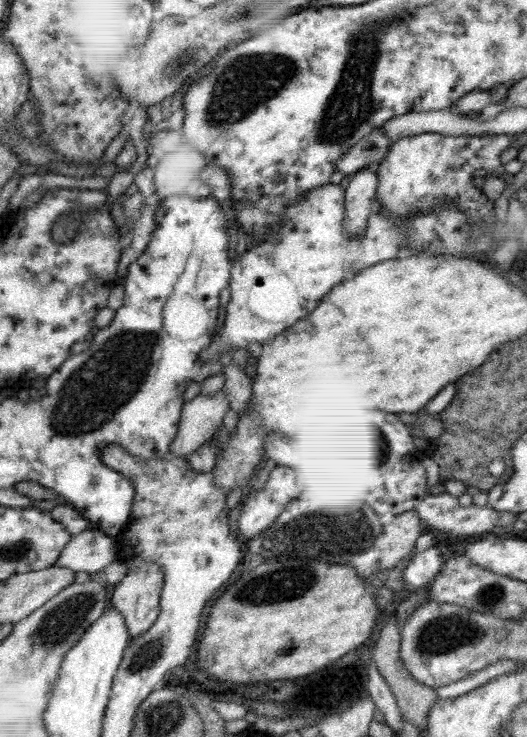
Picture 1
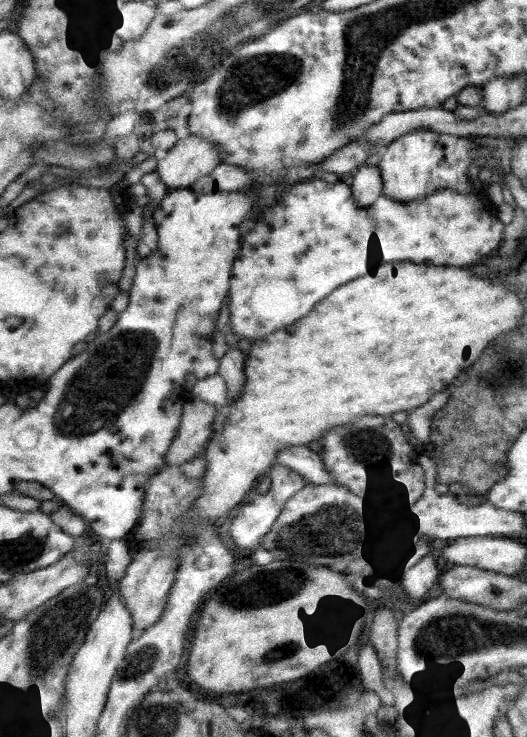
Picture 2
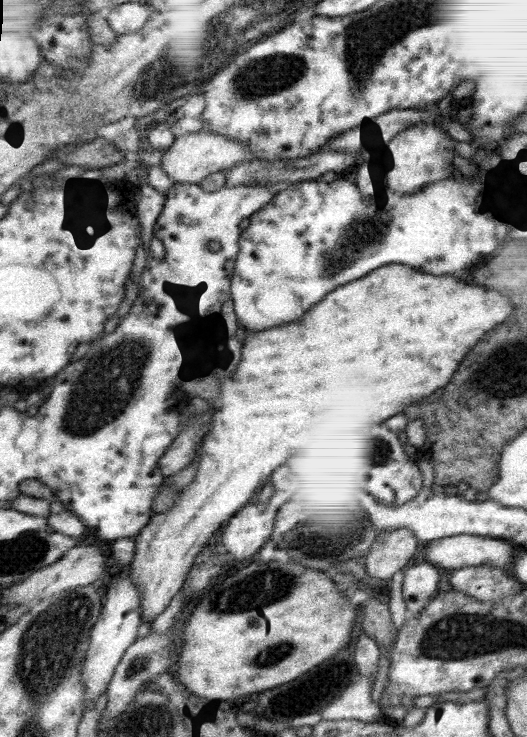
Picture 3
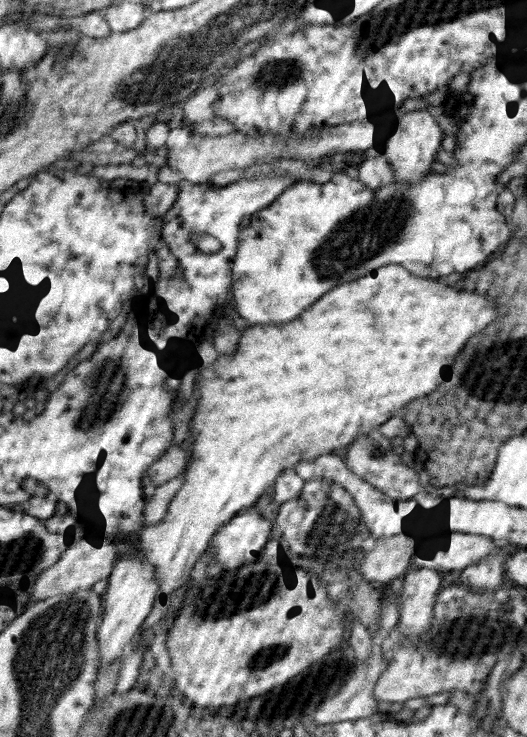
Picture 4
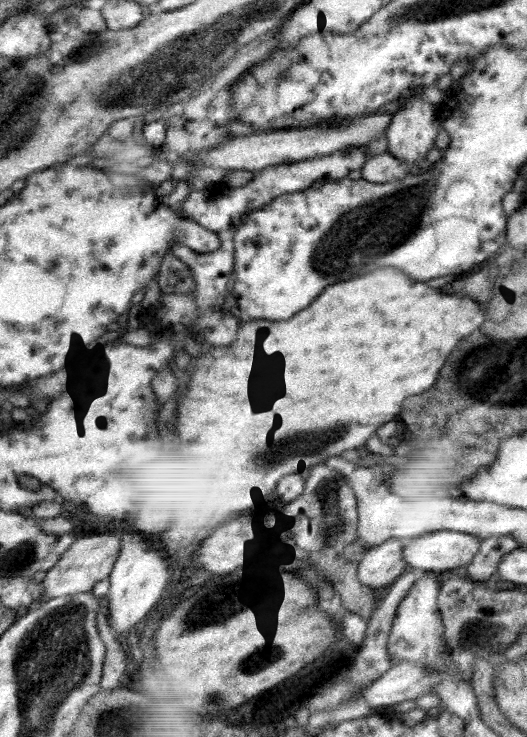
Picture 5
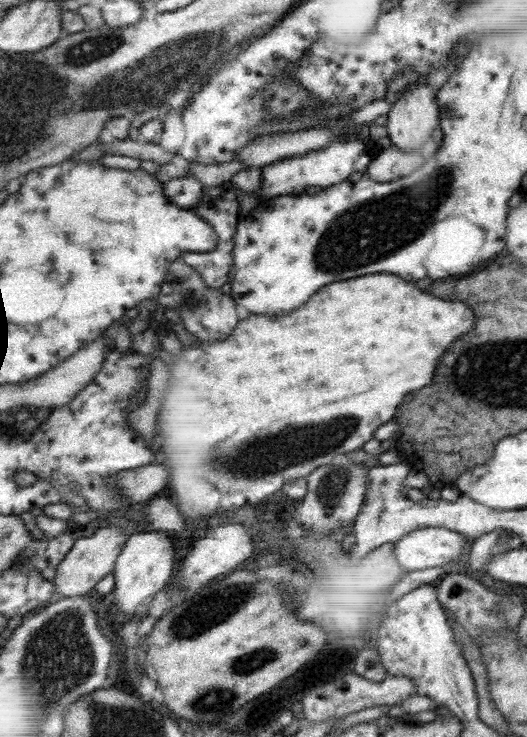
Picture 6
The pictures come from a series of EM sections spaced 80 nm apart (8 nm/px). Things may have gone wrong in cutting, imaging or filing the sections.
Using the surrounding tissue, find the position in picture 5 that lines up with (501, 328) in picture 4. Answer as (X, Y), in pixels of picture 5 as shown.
(501, 328)

